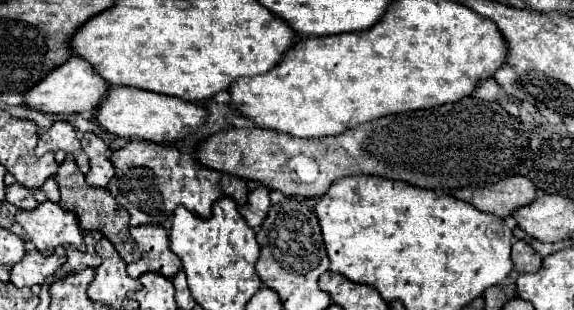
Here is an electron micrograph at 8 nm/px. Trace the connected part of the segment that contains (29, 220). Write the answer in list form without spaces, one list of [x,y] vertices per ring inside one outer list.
[[[44,202],[34,210],[18,210],[16,222],[26,230],[40,254],[54,254],[58,246],[66,244],[86,250],[76,216],[54,202]]]

